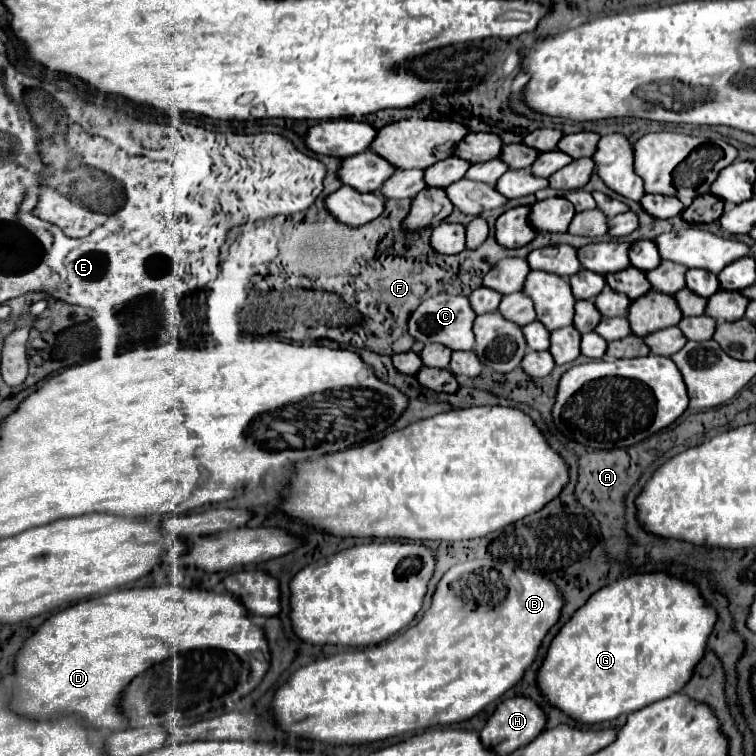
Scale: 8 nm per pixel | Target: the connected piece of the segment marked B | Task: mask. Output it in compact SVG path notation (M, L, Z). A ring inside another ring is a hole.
M492 558L456 564L442 576L432 606L420 622L406 628L394 640L362 650L340 652L296 670L292 678L276 690L272 712L278 726L290 734L356 744L430 728L432 724L468 720L524 676L538 656L542 640L560 620L564 604L564 596L546 576L522 568L508 568Z

